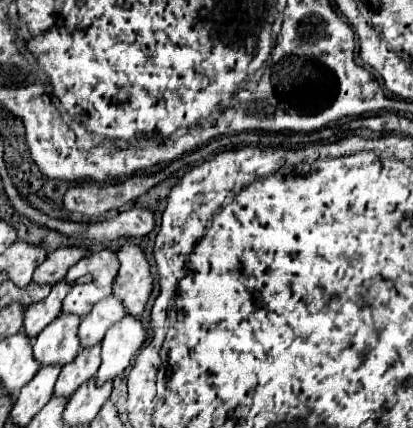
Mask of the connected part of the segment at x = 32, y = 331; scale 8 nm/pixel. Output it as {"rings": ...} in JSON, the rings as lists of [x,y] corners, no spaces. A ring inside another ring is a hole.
{"rings":[[[57,282],[57,284],[53,284],[53,288],[51,288],[51,292],[49,292],[47,298],[43,298],[41,302],[35,302],[35,304],[27,306],[23,326],[25,326],[25,334],[29,338],[35,338],[49,322],[53,322],[53,318],[59,316],[61,302],[67,296],[69,288],[71,286],[67,282]]]}

